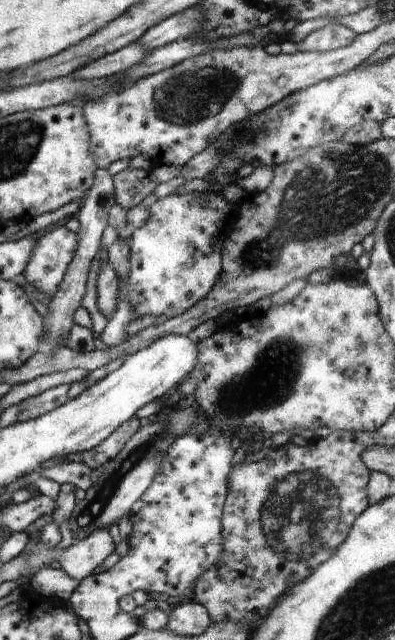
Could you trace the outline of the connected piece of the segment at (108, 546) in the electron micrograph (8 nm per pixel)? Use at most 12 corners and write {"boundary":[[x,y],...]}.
{"boundary":[[100,528],[57,551],[80,583],[116,552],[116,535]]}

